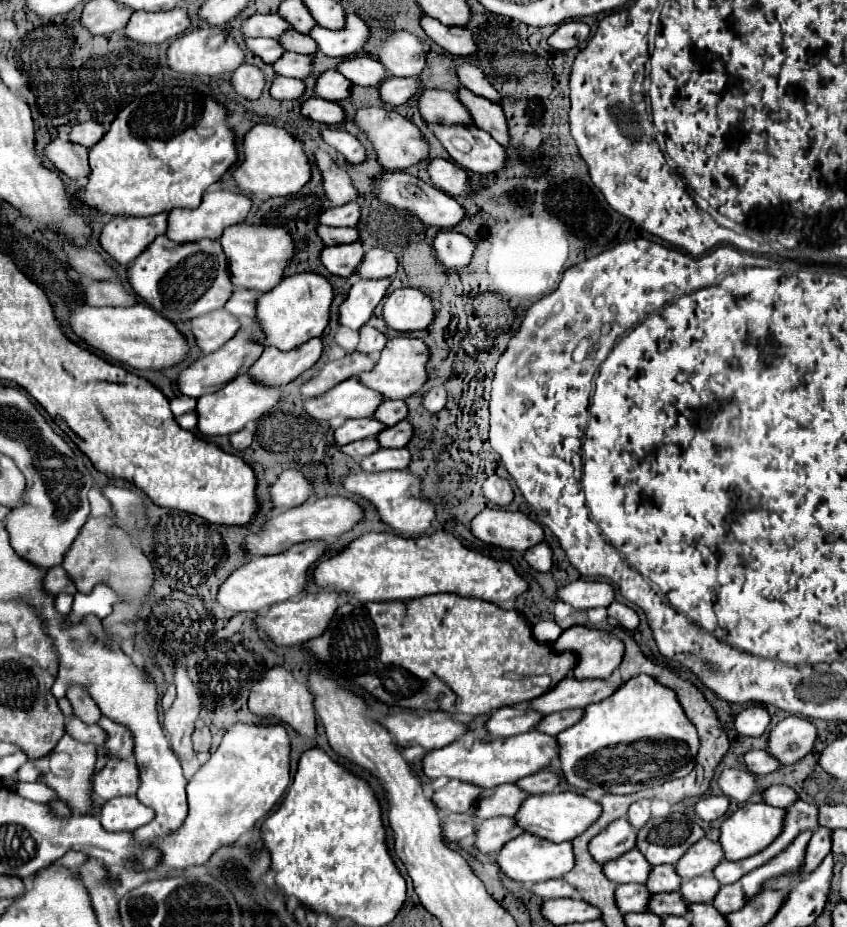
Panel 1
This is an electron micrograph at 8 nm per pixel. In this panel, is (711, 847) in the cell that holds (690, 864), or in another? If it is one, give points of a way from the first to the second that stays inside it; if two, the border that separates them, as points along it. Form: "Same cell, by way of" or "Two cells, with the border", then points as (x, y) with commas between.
Same cell, by way of (702, 857)

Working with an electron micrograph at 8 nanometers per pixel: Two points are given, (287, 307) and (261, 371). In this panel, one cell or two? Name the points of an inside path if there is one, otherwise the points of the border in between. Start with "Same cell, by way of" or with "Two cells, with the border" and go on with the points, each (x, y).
Two cells, with the border (265, 347), (273, 346), (276, 347), (276, 350), (290, 351), (295, 350), (295, 347), (302, 346), (309, 339), (321, 336)

